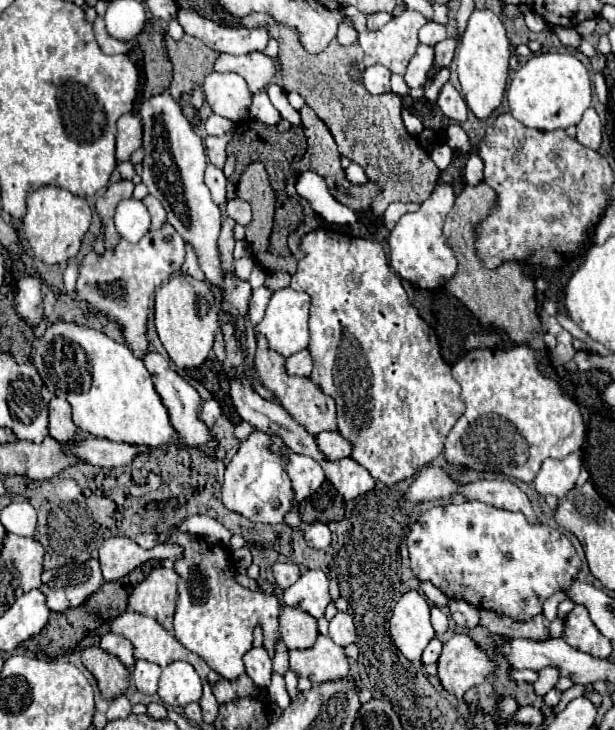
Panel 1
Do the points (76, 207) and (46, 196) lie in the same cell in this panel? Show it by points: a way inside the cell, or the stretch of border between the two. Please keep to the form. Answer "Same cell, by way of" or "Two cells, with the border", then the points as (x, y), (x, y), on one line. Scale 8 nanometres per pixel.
Same cell, by way of (58, 204)

